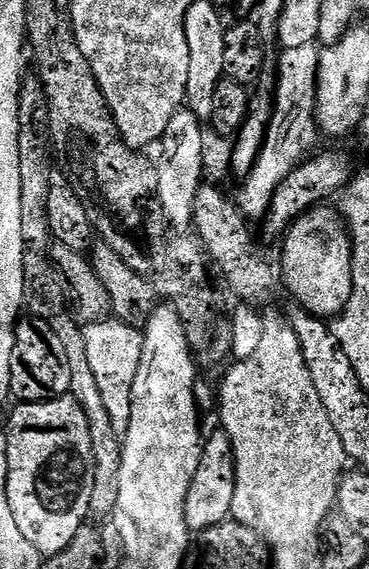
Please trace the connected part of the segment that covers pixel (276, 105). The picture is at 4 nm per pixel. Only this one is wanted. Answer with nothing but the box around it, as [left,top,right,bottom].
[235,44,319,217]

